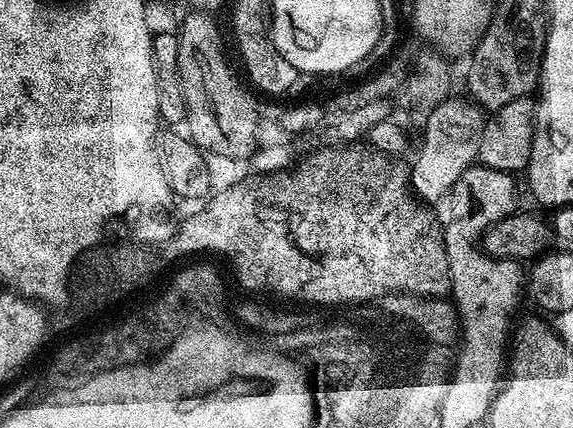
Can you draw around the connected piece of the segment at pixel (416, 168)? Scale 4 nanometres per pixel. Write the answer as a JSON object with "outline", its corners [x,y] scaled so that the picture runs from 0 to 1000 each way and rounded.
{"outline":[[[780,229],[766,236],[745,264],[749,271],[740,290],[740,320],[719,374],[719,430],[716,421],[717,446],[721,439],[736,465],[773,470],[787,451],[799,416],[806,416],[806,407],[832,381],[841,271],[829,250],[824,252],[806,234]]]}

